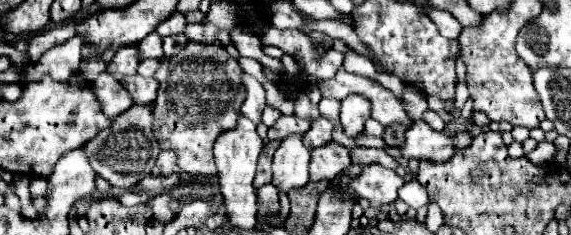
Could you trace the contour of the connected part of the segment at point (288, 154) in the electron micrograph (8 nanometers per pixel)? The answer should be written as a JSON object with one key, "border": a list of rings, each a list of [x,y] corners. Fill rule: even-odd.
{"border":[[[289,135],[281,141],[273,155],[273,185],[285,193],[293,187],[301,187],[309,181],[309,159],[311,151],[303,145],[301,135]]]}

